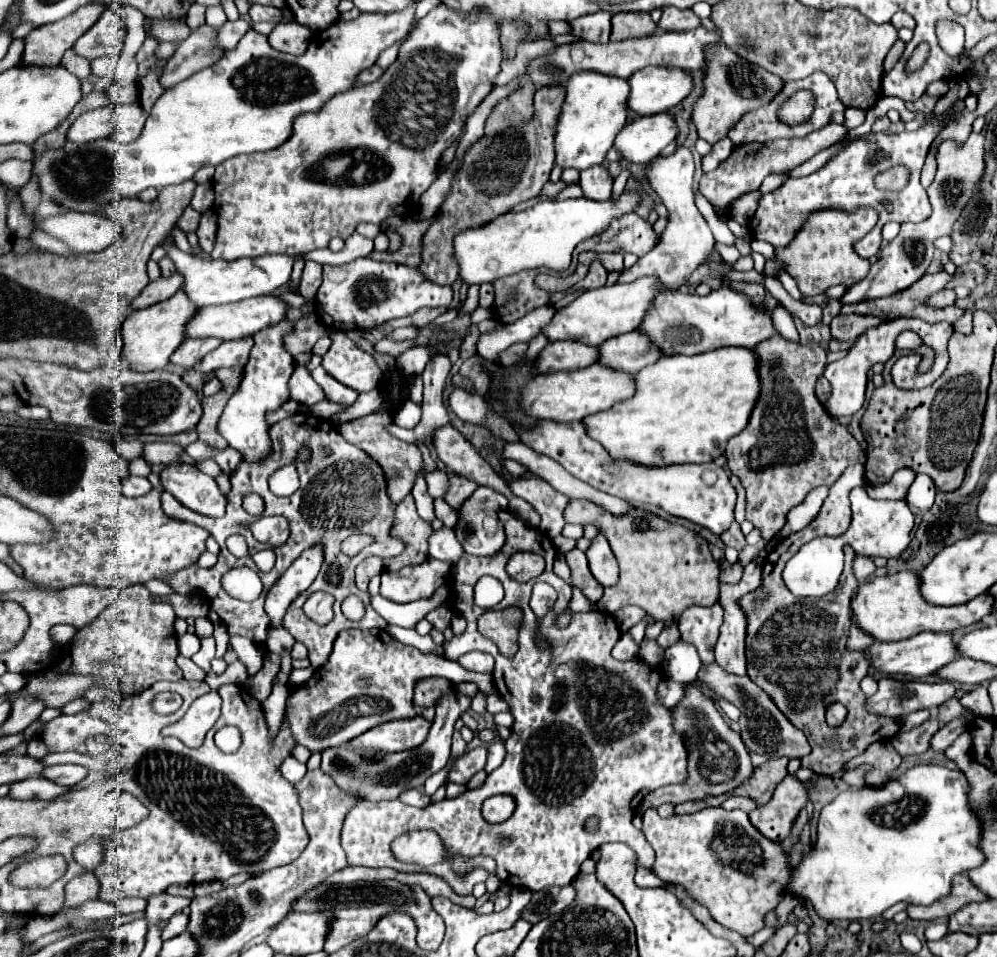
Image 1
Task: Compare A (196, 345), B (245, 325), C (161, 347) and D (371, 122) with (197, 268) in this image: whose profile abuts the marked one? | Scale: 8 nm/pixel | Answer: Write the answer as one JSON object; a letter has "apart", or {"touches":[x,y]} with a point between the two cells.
{"A":"apart","B":{"touches":[236,301]},"C":{"touches":[189,297]},"D":{"touches":[252,257]}}

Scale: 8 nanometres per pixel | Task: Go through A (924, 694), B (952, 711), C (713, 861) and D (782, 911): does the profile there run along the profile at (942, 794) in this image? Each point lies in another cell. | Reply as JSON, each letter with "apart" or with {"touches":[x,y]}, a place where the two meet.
{"A":"apart","B":"apart","C":{"touches":[790,880]},"D":{"touches":[796,895]}}

